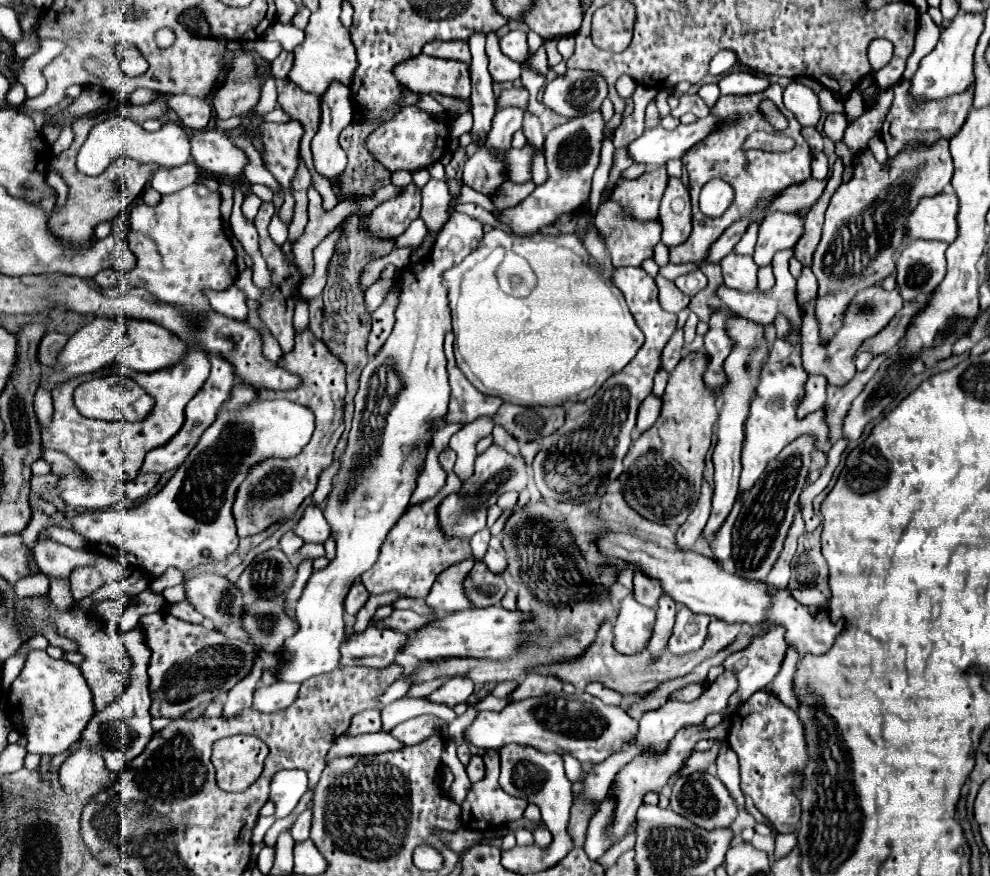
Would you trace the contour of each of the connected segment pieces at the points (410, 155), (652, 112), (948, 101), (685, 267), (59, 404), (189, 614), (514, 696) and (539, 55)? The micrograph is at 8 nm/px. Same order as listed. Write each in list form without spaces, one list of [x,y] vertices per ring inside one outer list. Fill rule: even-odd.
[[[416,105],[404,107],[392,121],[386,121],[380,125],[370,137],[368,137],[368,149],[376,155],[376,159],[388,169],[388,171],[418,171],[434,161],[438,161],[446,149],[448,149],[448,127],[440,121],[434,121],[428,113],[420,111]]]
[[[653,98],[646,107],[646,129],[650,127],[656,127],[660,121],[658,121],[658,109],[656,106],[655,98]]]
[[[902,79],[898,81],[894,87],[894,103],[886,115],[886,121],[882,125],[882,141],[888,147],[888,159],[896,157],[902,149],[906,149],[908,145],[932,145],[940,139],[952,139],[960,127],[964,125],[964,119],[968,117],[968,111],[972,107],[972,91],[968,89],[968,93],[960,93],[960,95],[952,95],[952,97],[944,97],[938,99],[934,103],[930,101],[912,101],[910,97],[910,81]]]
[[[668,263],[666,267],[660,267],[658,275],[666,277],[668,281],[674,281],[676,277],[684,275],[684,273],[690,273],[690,271],[696,271],[698,265],[692,265],[692,263],[682,263],[682,265],[674,265],[674,263]]]
[[[188,347],[188,361],[184,361],[184,365],[176,365],[176,369],[162,369],[160,373],[132,373],[120,367],[118,373],[122,377],[132,377],[154,399],[150,415],[138,423],[88,419],[74,407],[72,389],[52,389],[54,415],[50,425],[42,429],[42,447],[66,453],[78,471],[78,475],[62,475],[58,479],[58,495],[62,501],[70,507],[87,510],[104,509],[121,502],[125,498],[125,485],[118,480],[120,475],[130,473],[130,477],[134,477],[144,455],[150,449],[166,445],[180,431],[184,423],[184,407],[208,379],[208,369],[210,361],[206,353],[192,347]],[[113,497],[117,500],[107,500]]]
[[[180,601],[180,603],[174,603],[172,605],[172,615],[180,617],[180,619],[186,619],[186,621],[192,621],[192,623],[202,623],[204,617],[188,603],[188,601]]]
[[[528,673],[526,679],[510,693],[510,701],[520,701],[520,699],[528,699],[528,697],[542,697],[542,695],[558,693],[558,691],[562,691],[560,679]]]
[[[542,45],[538,51],[524,63],[526,63],[526,65],[530,65],[530,67],[534,67],[534,69],[545,76],[549,67],[544,45]]]

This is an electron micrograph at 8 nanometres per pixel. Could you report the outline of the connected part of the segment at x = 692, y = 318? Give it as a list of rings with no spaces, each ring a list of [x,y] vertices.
[[[691,312],[685,323],[685,326],[683,327],[684,339],[686,339],[686,345],[688,345],[688,343],[690,343],[692,339],[695,339],[696,327],[698,322],[699,322],[699,319],[697,315]]]

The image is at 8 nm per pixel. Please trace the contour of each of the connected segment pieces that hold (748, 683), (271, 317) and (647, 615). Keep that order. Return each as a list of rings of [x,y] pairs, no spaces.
[[[770,629],[768,633],[752,639],[752,643],[732,655],[728,655],[724,661],[722,661],[722,667],[724,671],[730,671],[736,675],[738,679],[738,689],[732,693],[730,701],[728,701],[728,707],[734,711],[738,709],[750,695],[758,693],[758,691],[764,691],[772,679],[776,677],[776,673],[780,671],[780,663],[784,659],[784,653],[786,653],[786,645],[784,645],[784,633],[780,633],[780,629]]]
[[[262,203],[258,215],[256,215],[256,229],[260,235],[260,253],[264,257],[264,261],[268,263],[270,269],[270,277],[272,277],[272,285],[270,289],[258,289],[252,281],[252,270],[244,270],[239,272],[236,279],[236,287],[242,289],[246,293],[248,299],[256,299],[260,303],[260,319],[266,325],[266,329],[274,335],[274,339],[280,343],[280,347],[284,349],[284,353],[292,351],[294,347],[294,337],[292,337],[292,315],[294,315],[294,307],[298,301],[302,301],[300,297],[300,283],[304,279],[300,269],[294,269],[294,257],[286,255],[268,235],[268,223],[270,223],[270,211],[274,211],[274,203]]]
[[[630,593],[622,601],[622,609],[614,623],[616,651],[624,655],[640,653],[644,649],[644,641],[648,641],[652,621],[654,621],[654,609],[638,603]]]

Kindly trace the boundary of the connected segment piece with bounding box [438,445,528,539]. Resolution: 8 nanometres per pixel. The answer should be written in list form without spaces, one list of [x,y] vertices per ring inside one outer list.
[[[492,445],[486,453],[476,457],[474,475],[468,481],[462,481],[462,487],[456,493],[450,493],[438,507],[438,523],[446,537],[470,539],[474,533],[486,527],[486,513],[488,507],[498,501],[498,497],[506,491],[522,491],[528,485],[528,469],[526,465],[516,459],[508,457],[504,449]]]

